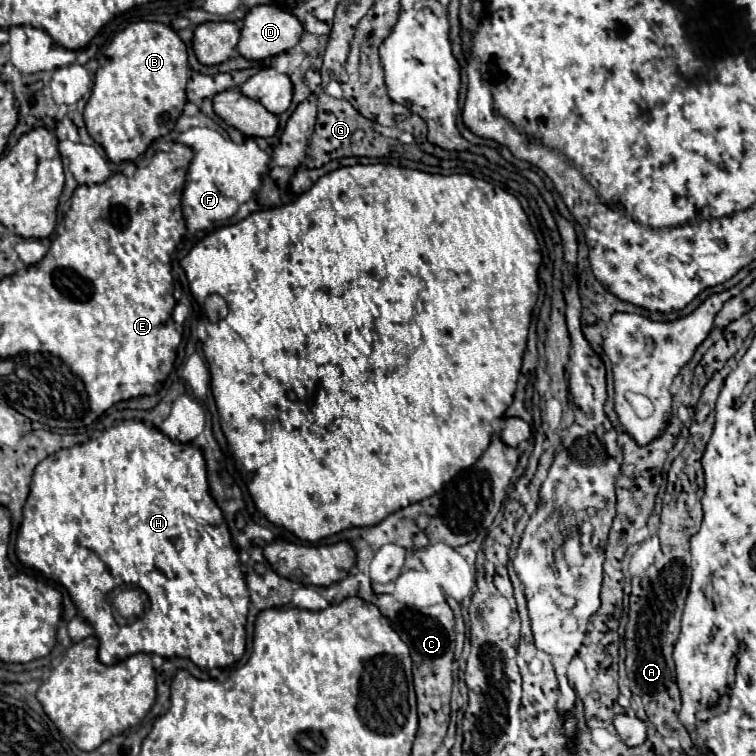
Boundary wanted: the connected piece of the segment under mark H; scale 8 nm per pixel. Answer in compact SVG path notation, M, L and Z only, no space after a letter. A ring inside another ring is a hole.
M125 420L119 426L113 426L111 430L107 430L101 438L89 440L85 444L77 444L73 448L59 450L37 464L37 468L33 472L31 492L23 506L23 522L17 532L15 554L23 566L37 570L37 572L45 574L49 580L55 580L67 588L77 612L93 628L93 632L99 640L99 662L103 662L103 664L115 664L135 652L147 652L147 654L159 654L163 658L171 658L171 656L189 658L201 670L213 670L213 668L225 668L225 666L235 664L245 652L245 620L247 620L247 610L249 610L249 590L245 584L245 576L241 572L237 550L231 542L231 534L223 520L223 514L209 494L205 458L197 446L177 444L177 442L169 440L161 430L149 428L143 422ZM129 584L139 586L141 590L147 592L151 608L145 614L141 614L137 620L133 620L129 626L119 626L113 618L113 606L107 600L107 596L111 590L117 590L117 588L123 588Z

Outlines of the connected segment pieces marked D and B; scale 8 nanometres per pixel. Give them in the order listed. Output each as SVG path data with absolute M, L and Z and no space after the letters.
M255 6L247 12L247 16L243 20L243 30L241 30L237 50L247 60L265 60L265 58L277 56L277 54L293 48L299 42L301 34L303 34L303 26L293 14L273 8L273 6Z
M135 22L115 34L103 58L83 120L89 136L103 146L107 158L119 164L135 160L155 138L175 128L187 102L187 48L173 28L159 22Z

